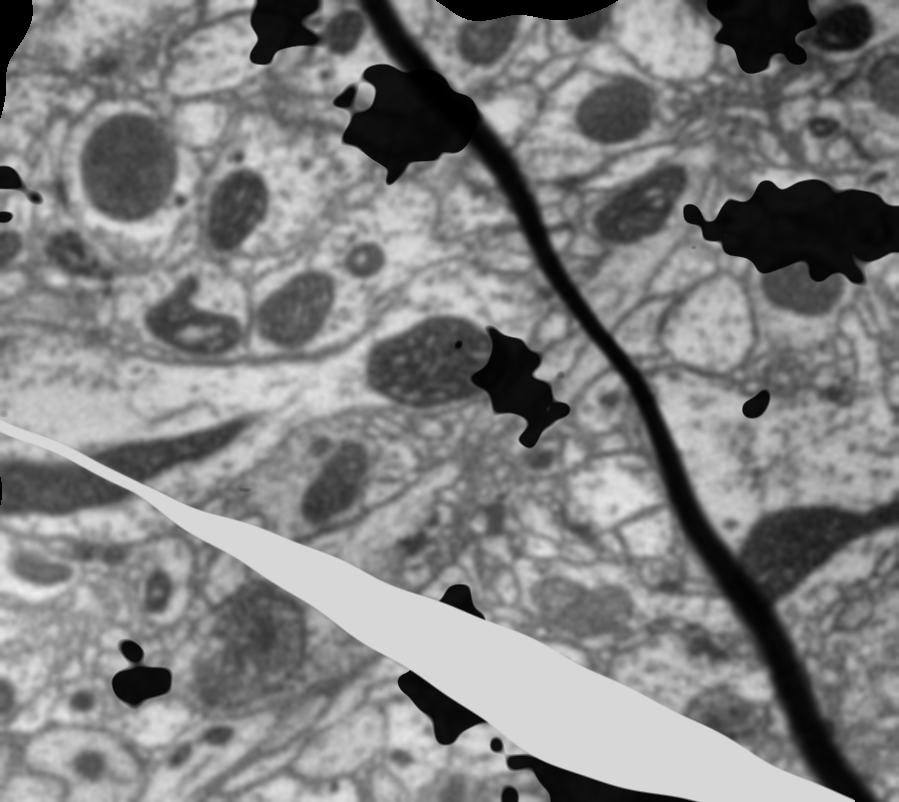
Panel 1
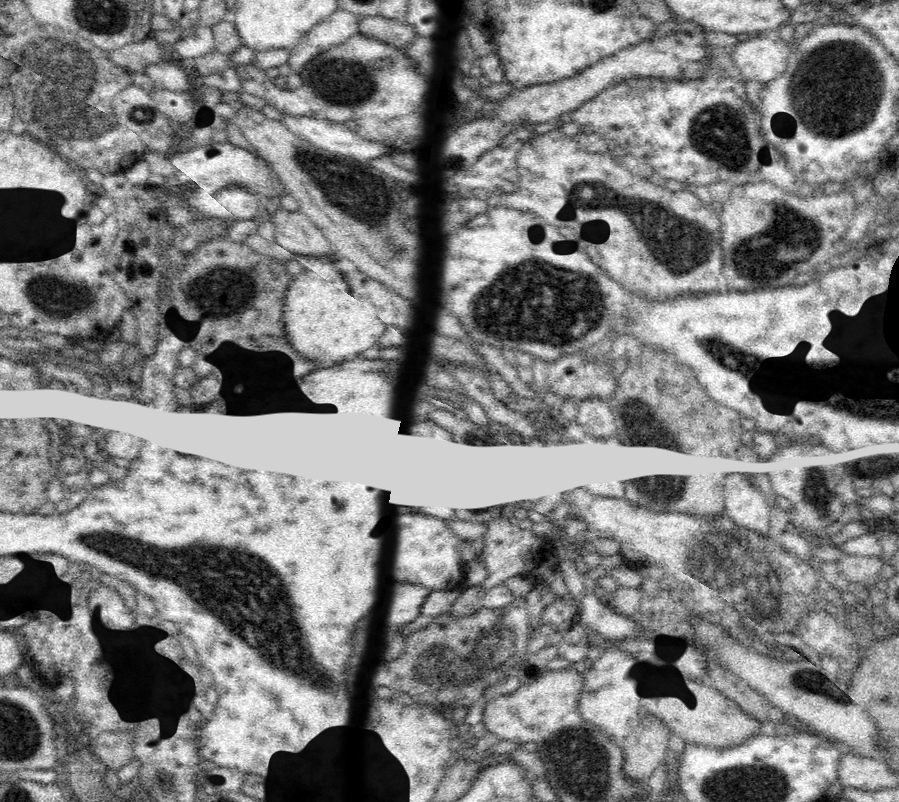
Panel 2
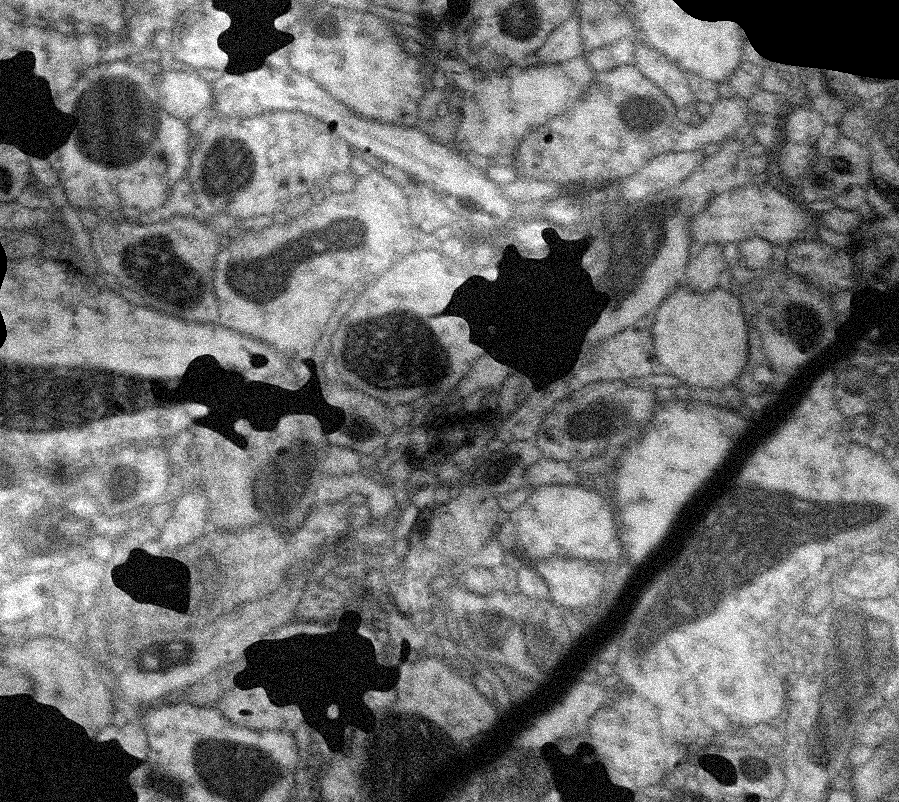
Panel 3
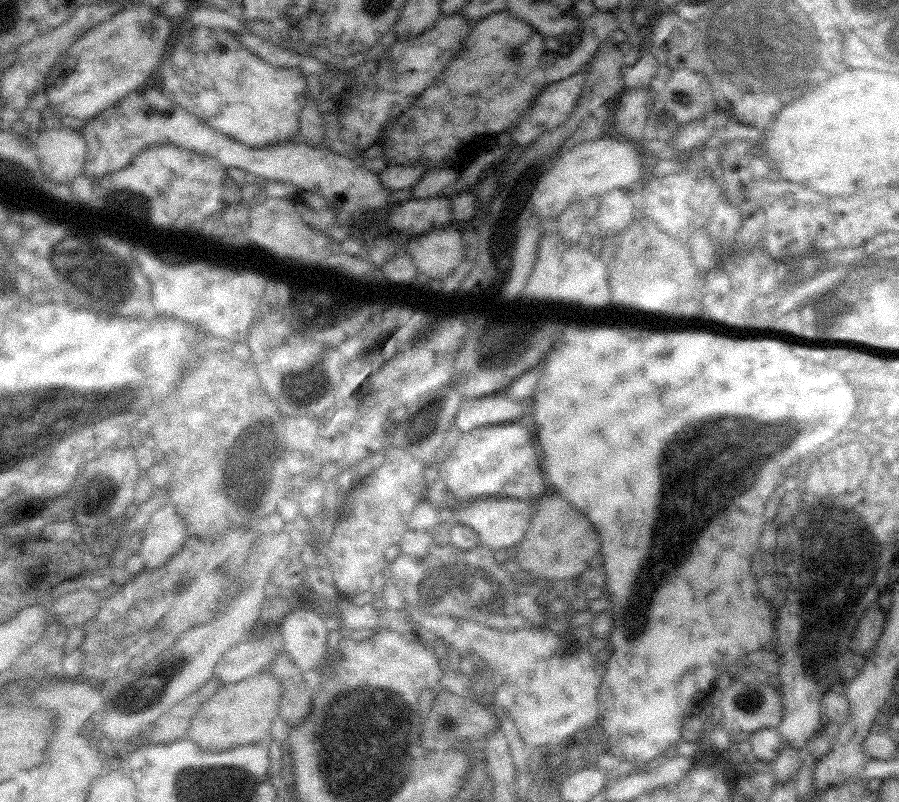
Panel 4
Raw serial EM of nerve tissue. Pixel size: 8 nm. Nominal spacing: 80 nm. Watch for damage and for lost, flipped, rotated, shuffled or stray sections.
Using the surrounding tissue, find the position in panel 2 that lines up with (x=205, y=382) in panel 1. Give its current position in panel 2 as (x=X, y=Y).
(x=763, y=307)

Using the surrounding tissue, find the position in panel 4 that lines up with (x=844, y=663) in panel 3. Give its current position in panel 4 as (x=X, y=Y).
(x=824, y=569)

